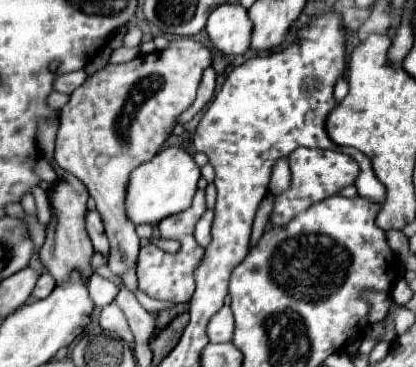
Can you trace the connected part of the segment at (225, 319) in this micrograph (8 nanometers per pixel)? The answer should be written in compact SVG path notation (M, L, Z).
M223 306L207 324L207 338L209 342L231 342L233 336L233 312L229 306Z

